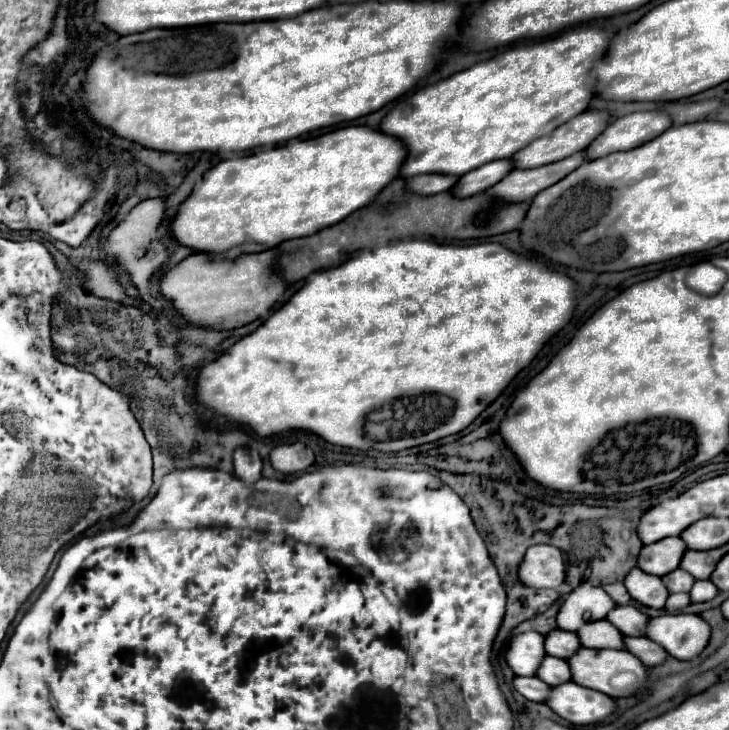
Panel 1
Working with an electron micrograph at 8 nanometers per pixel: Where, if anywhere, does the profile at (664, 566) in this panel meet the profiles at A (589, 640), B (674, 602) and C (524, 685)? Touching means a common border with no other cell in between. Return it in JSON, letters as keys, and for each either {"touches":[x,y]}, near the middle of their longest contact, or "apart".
{"A":"apart","B":"apart","C":"apart"}

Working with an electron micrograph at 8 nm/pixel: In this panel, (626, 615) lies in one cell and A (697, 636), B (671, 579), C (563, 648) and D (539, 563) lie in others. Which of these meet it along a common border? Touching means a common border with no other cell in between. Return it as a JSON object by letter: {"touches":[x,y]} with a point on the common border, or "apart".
{"A":{"touches":[645,626]},"B":"apart","C":"apart","D":"apart"}

